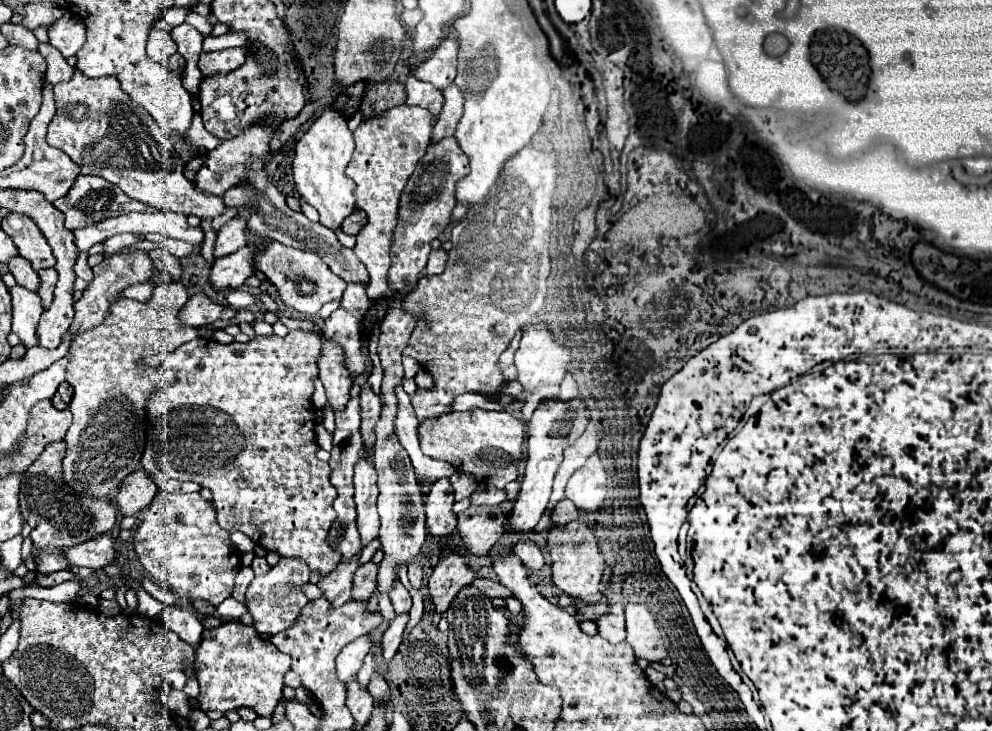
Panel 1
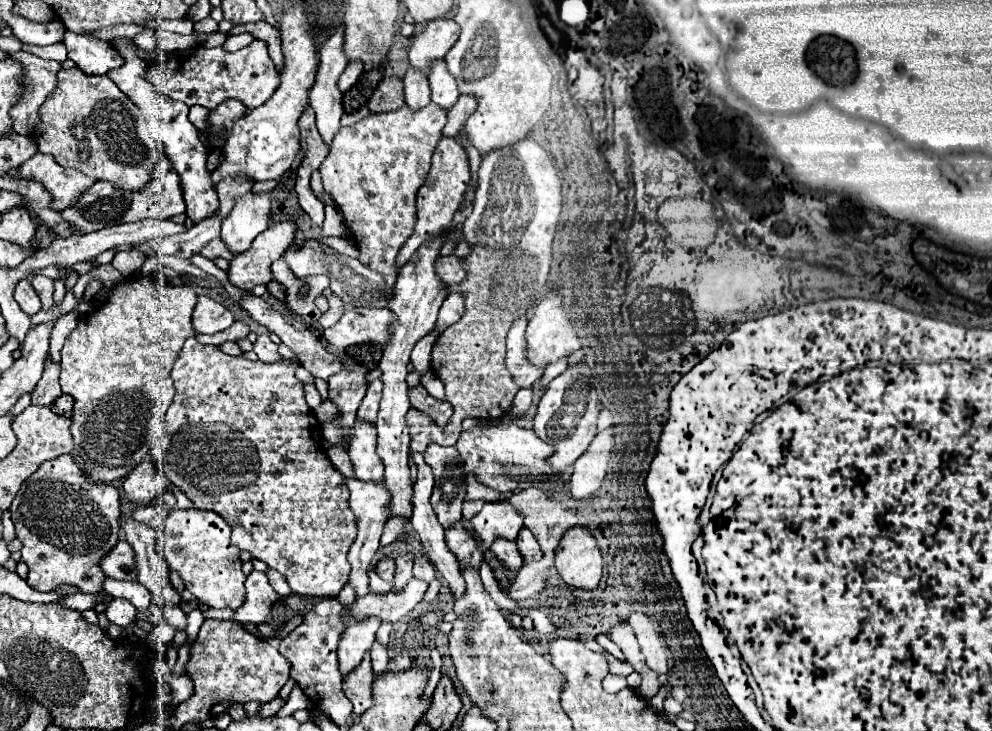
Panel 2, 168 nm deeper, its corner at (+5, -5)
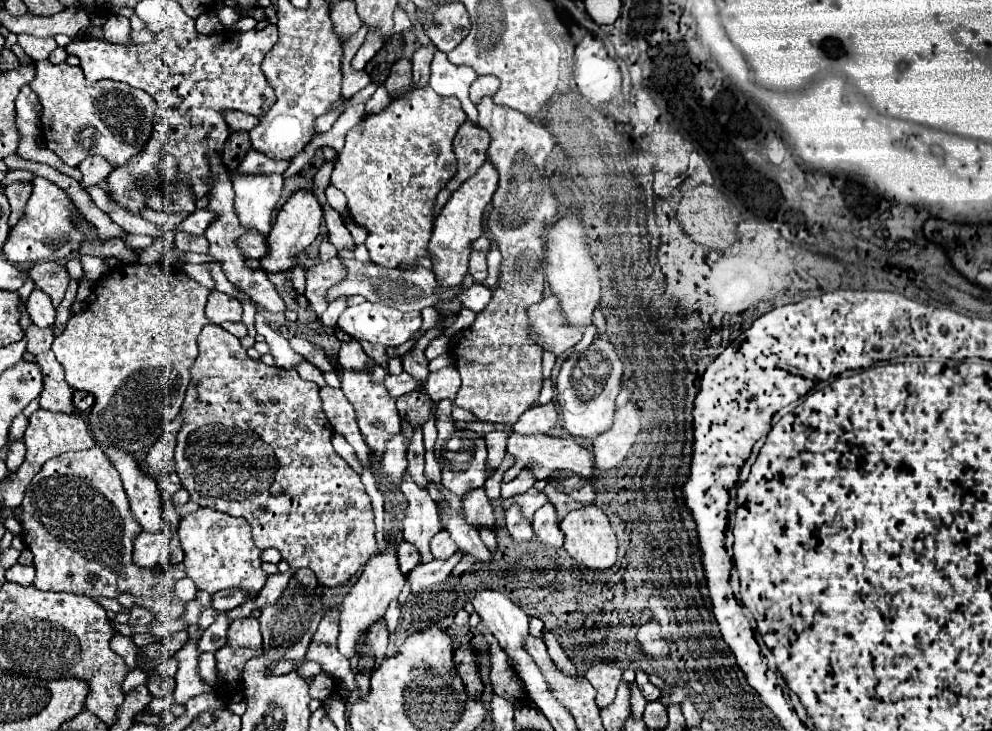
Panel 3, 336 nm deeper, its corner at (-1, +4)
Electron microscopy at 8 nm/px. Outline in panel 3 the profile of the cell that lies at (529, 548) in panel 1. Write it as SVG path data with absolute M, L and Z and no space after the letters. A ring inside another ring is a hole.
M547 503L543 505L535 517L533 517L533 531L535 531L535 537L539 541L543 541L545 545L551 545L555 549L563 547L563 531L559 529L559 517L557 517L557 511L555 511L555 505L553 503Z

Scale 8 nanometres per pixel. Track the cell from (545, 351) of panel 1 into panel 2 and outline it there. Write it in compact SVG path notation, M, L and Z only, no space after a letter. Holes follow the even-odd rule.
M551 292L545 300L539 302L533 316L529 318L525 336L527 336L527 360L533 362L533 366L539 366L539 368L545 368L545 366L553 364L555 360L567 358L573 352L581 350L579 336L577 336L569 316L567 316L567 312L561 308L561 296L557 292Z

